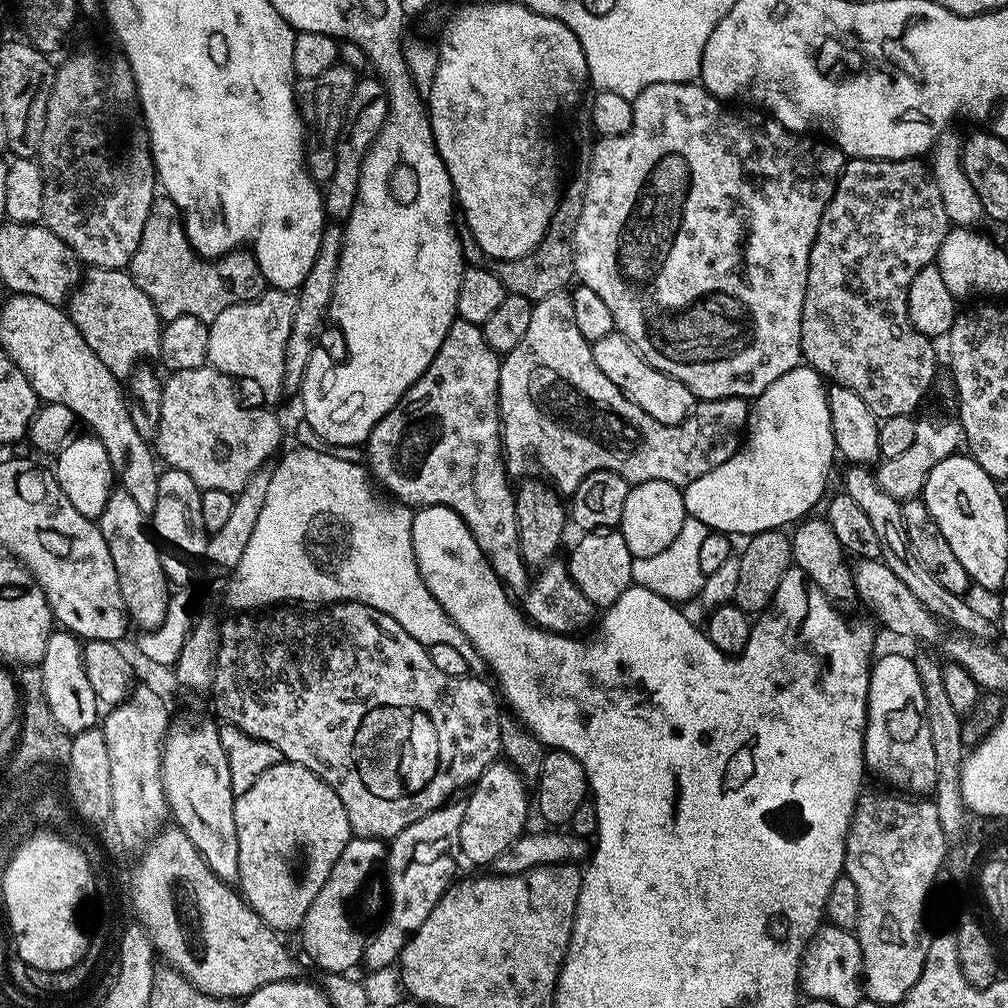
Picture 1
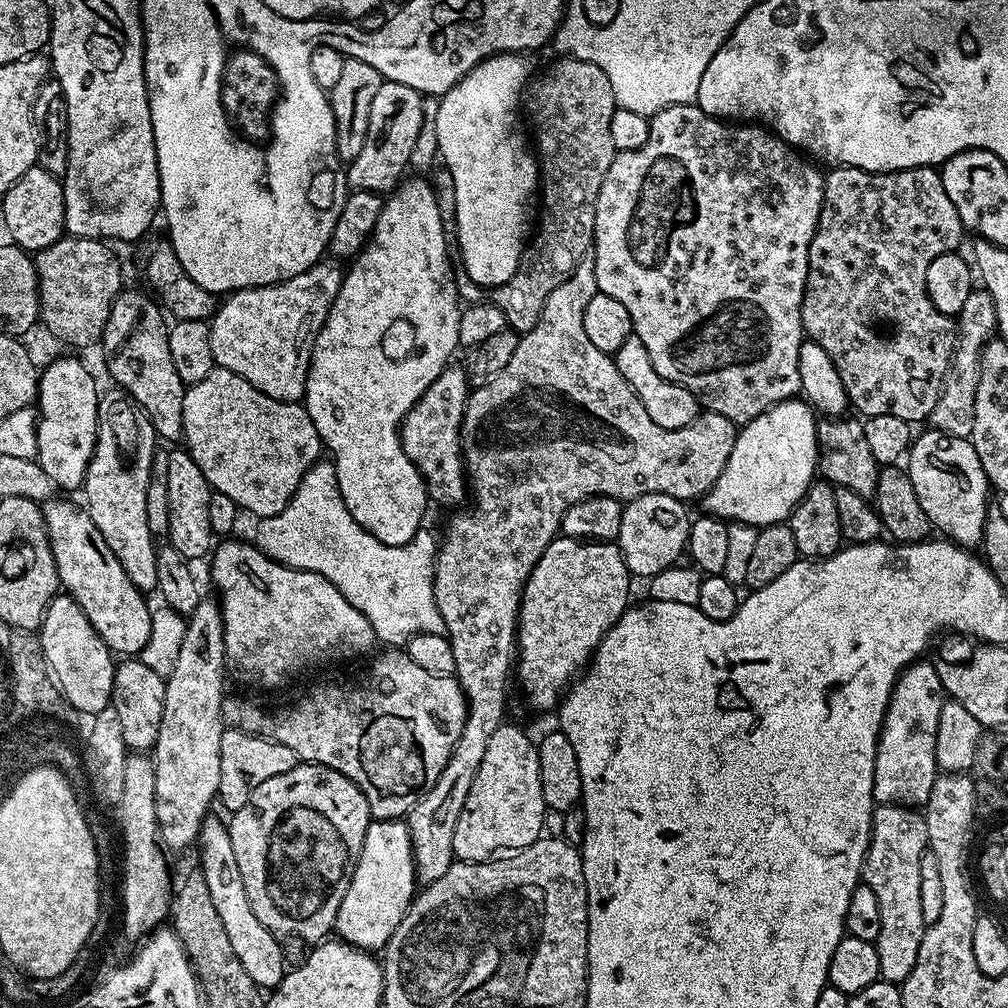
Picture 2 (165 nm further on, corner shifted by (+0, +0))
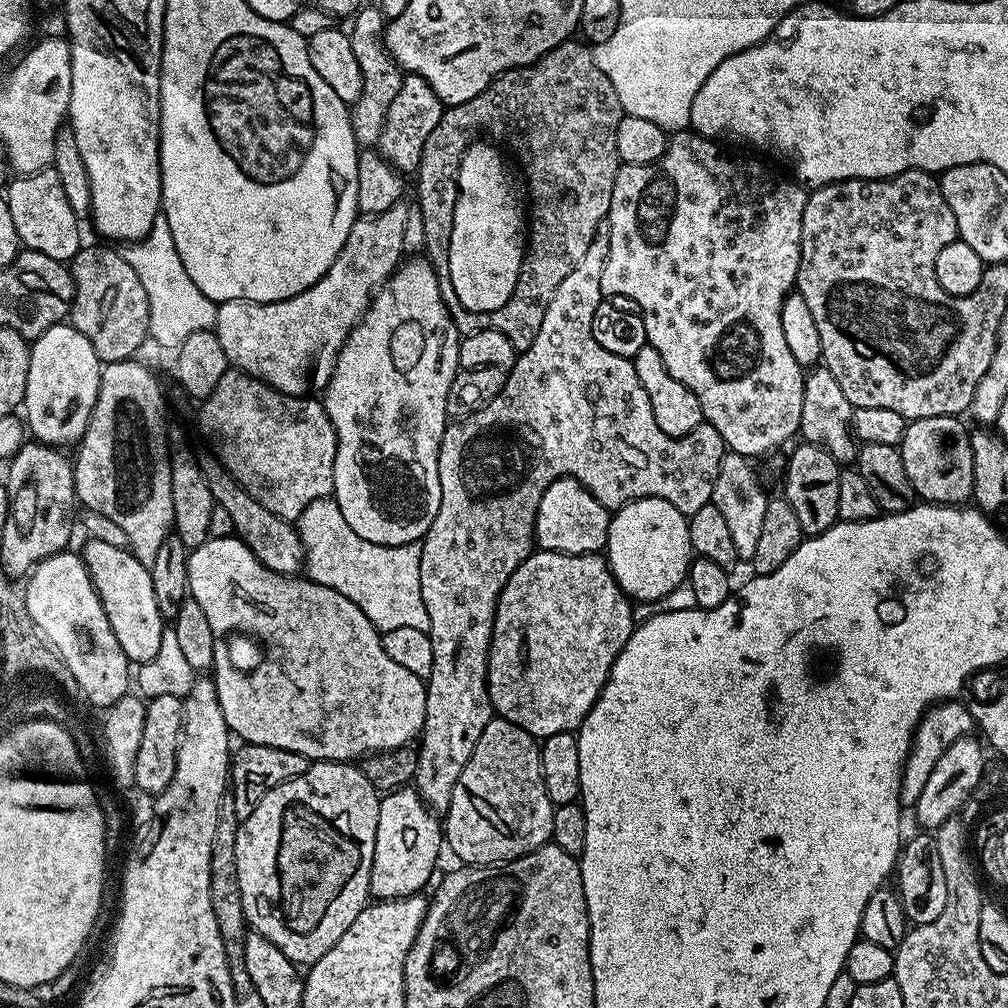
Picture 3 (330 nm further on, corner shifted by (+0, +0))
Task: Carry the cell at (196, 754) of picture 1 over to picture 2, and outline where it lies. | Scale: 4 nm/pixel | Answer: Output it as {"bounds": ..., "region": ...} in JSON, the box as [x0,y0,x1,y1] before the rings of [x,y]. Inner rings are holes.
{"bounds":[198,814,286,990],"region":[[[215,814],[205,816],[200,835],[200,864],[198,870],[206,878],[206,886],[210,889],[210,898],[218,909],[218,918],[230,938],[230,947],[238,954],[238,962],[254,978],[254,982],[262,990],[271,990],[282,982],[286,971],[284,952],[280,949],[281,941],[275,932],[262,926],[254,915],[254,906],[250,906],[250,898],[246,898],[246,886],[242,883],[242,873],[238,871],[238,862],[234,858],[234,846],[230,843],[228,825]],[[280,943],[280,944],[279,944]]]}

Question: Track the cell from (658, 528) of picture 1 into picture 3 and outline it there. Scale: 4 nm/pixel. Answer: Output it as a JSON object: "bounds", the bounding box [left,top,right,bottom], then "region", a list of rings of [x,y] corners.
{"bounds":[606,498,694,600],"region":[[[662,498],[632,500],[615,509],[610,530],[606,559],[618,586],[629,600],[664,600],[688,579],[688,567],[694,559],[688,517]]]}

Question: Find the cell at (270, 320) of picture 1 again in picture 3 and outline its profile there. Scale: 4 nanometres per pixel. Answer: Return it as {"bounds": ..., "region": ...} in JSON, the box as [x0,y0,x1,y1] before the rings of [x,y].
{"bounds":[215,202,408,396],"region":[[[401,202],[390,206],[390,210],[382,210],[381,212],[373,212],[371,214],[361,215],[354,222],[354,226],[350,230],[350,234],[346,238],[346,246],[342,246],[342,250],[338,254],[338,258],[334,258],[334,262],[330,266],[330,270],[326,270],[326,274],[322,278],[318,278],[318,282],[314,282],[314,286],[310,286],[306,290],[302,290],[302,294],[294,294],[294,298],[286,298],[278,302],[254,302],[253,300],[222,300],[219,301],[216,309],[216,326],[215,334],[218,342],[222,342],[222,350],[226,350],[226,358],[229,365],[235,371],[245,372],[247,376],[252,376],[256,380],[261,380],[264,384],[269,384],[271,388],[277,388],[279,392],[286,393],[287,396],[306,396],[309,394],[319,393],[328,387],[332,371],[336,365],[338,354],[342,350],[344,340],[348,337],[349,332],[360,323],[364,317],[364,311],[370,307],[378,289],[383,285],[384,281],[400,267],[402,257],[405,255],[402,244],[402,237],[405,233],[406,210],[408,204]]]}

